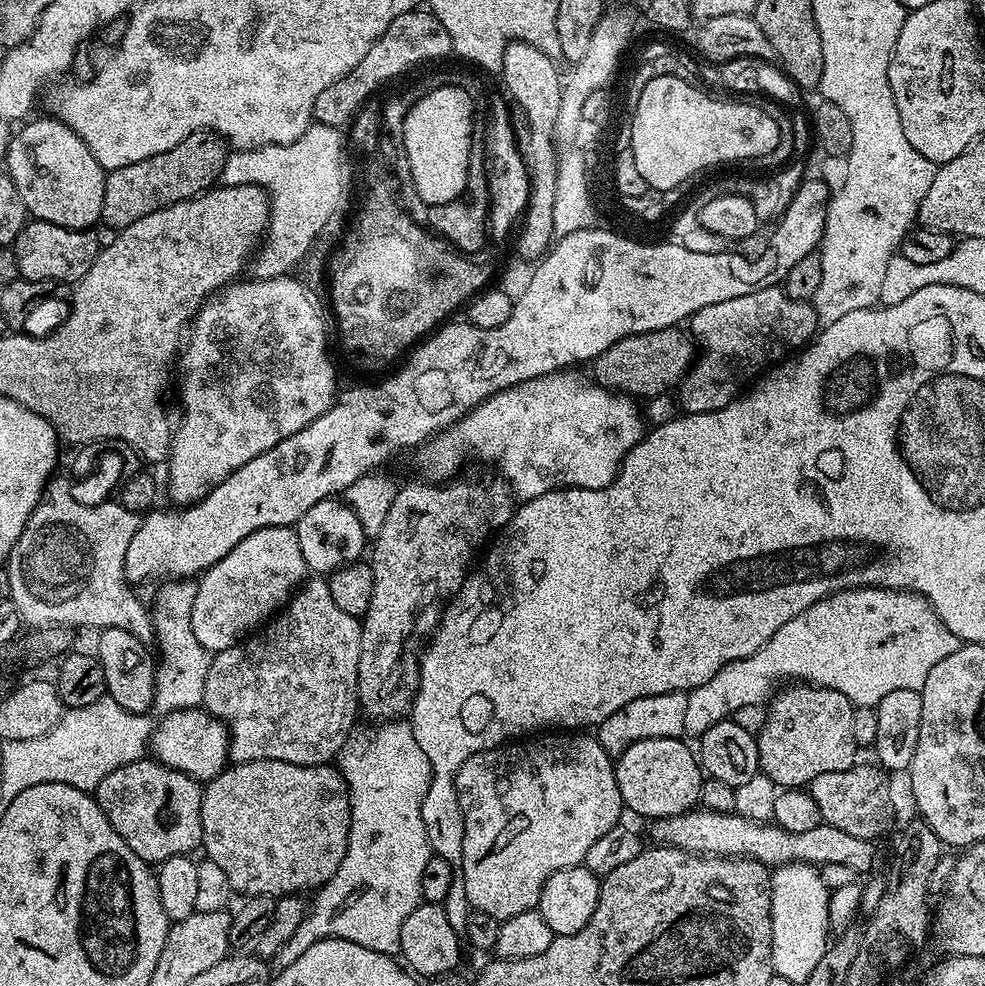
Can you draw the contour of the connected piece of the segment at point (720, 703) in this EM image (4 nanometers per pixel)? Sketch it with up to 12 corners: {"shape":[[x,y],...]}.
{"shape":[[843,588],[687,693],[684,736],[787,680],[875,709],[961,643],[932,603]]}

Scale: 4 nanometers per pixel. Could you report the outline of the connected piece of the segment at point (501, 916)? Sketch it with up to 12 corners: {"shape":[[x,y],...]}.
{"shape":[[592,734],[466,758],[458,872],[475,911],[533,911],[621,823]]}

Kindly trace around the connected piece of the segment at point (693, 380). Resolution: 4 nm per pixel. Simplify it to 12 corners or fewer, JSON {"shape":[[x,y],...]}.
{"shape":[[780,286],[702,306],[685,413],[722,410],[818,332]]}

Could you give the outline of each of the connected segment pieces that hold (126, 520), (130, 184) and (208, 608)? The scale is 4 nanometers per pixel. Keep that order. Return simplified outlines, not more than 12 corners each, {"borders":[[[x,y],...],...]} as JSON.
{"borders":[[[53,479],[6,561],[36,630],[121,628],[151,645],[127,592],[141,517],[84,506]],[[195,132],[106,175],[103,223],[122,230],[209,191],[230,145]],[[295,527],[256,530],[199,577],[194,636],[233,648],[308,575]]]}

